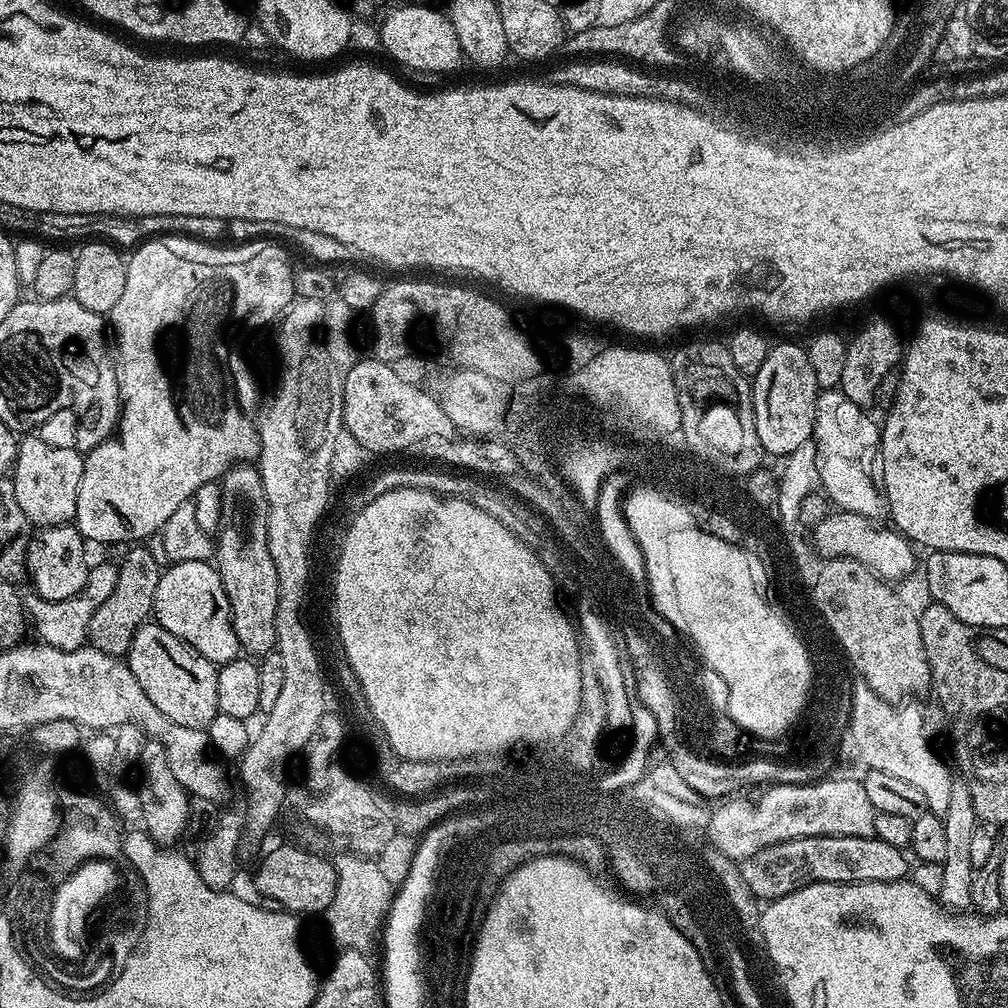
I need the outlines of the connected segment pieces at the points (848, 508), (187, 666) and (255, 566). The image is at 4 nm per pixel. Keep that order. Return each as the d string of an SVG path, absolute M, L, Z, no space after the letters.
M839 387L825 388L817 395L812 440L815 443L818 484L839 511L862 514L868 520L879 521L880 515L885 515L886 501L873 468L880 446L881 425L877 421L875 424L864 412L867 411L850 402Z
M145 622L137 629L126 655L128 668L138 678L138 686L146 690L146 698L181 726L207 729L219 713L218 668L170 630L155 622Z
M232 520L228 528L219 529L218 537L224 540L224 548L214 548L214 562L231 604L232 625L240 647L247 655L259 658L276 646L280 583L267 544L256 544L256 552L244 552L244 544L240 544L244 536L248 536L248 532L240 532L240 524L236 524L236 520Z

